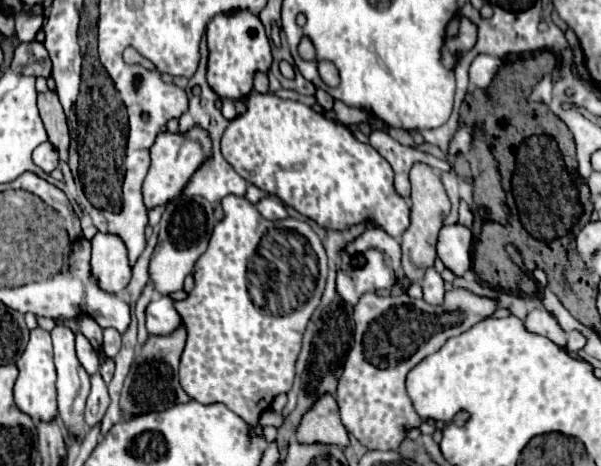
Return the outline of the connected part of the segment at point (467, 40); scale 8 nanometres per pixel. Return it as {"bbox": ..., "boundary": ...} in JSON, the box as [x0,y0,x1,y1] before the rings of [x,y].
{"bbox":[446,18,477,54],"boundary":[[[467,18],[460,19],[459,36],[457,38],[447,38],[446,47],[455,54],[455,52],[467,52],[473,48],[477,42],[477,28],[473,22]]]}

